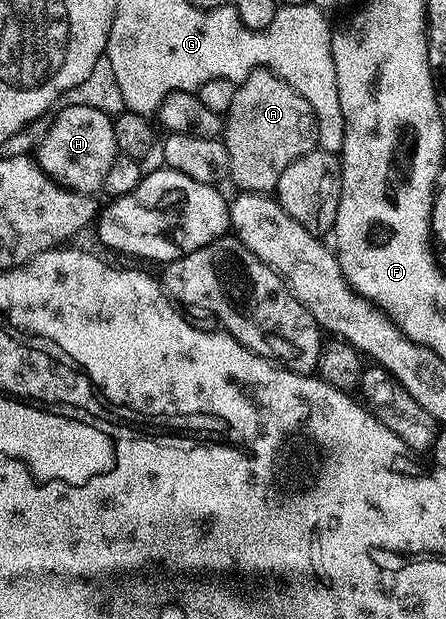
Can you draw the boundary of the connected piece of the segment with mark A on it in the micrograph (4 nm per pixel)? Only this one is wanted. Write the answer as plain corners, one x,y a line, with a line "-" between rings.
255,68
244,80
238,81
233,106
229,106
223,121
221,139
229,150
230,183
235,183
236,189
245,192
274,193
281,174
285,174
287,167
306,152
316,151
320,136
319,123
309,102
274,72
267,68

